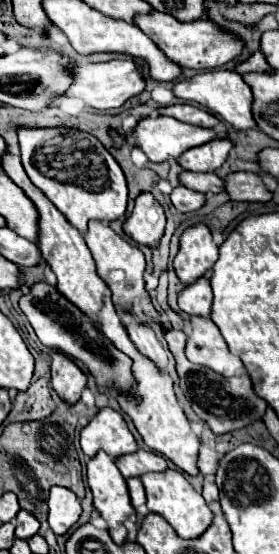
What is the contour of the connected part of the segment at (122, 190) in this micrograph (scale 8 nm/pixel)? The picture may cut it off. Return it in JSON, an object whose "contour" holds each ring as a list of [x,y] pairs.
{"contour":[[[20,128],[22,164],[28,178],[38,186],[66,220],[82,234],[90,220],[112,222],[124,216],[128,188],[126,178],[112,154],[92,136],[72,128]]]}

